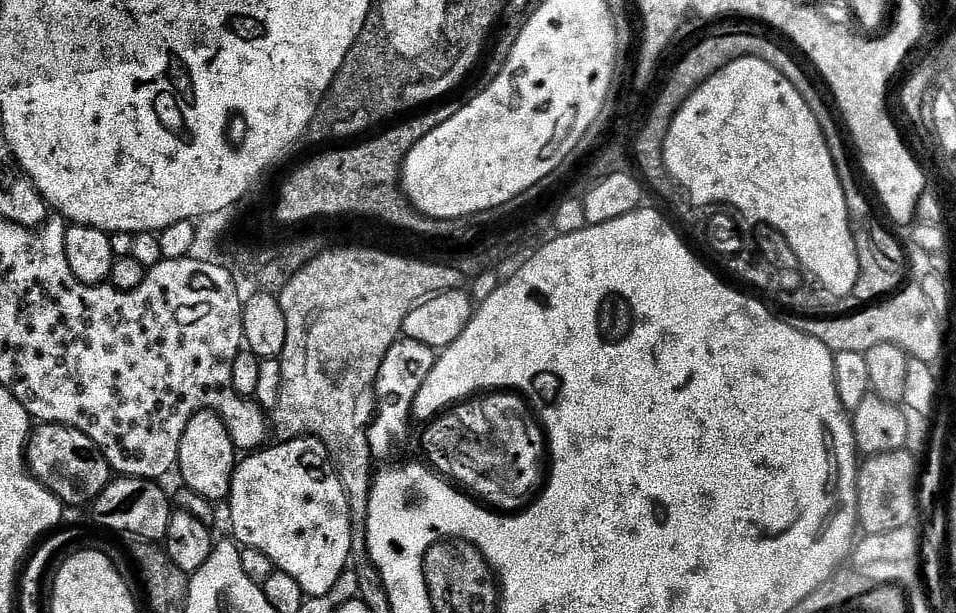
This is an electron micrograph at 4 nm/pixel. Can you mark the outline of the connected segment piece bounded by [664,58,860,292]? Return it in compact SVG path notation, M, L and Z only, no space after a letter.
M738 58L738 62L730 62L730 66L714 74L701 88L696 89L684 103L682 110L678 110L666 134L664 160L668 164L668 175L683 191L696 196L696 200L732 200L732 204L740 204L744 212L752 212L752 216L760 216L760 220L772 220L776 228L784 228L784 232L788 232L788 240L792 240L792 248L800 252L800 260L804 260L804 264L808 264L808 268L812 268L812 272L816 272L816 276L820 276L820 280L824 280L824 284L828 284L832 292L848 292L848 288L852 288L852 280L858 280L858 250L852 237L854 221L848 214L846 194L836 173L834 158L830 158L830 146L826 146L826 138L818 126L818 118L814 118L802 94L798 94L798 90L794 90L794 86L790 86L790 82L786 82L786 78L782 78L782 74L774 70L774 66L769 66L758 58Z

